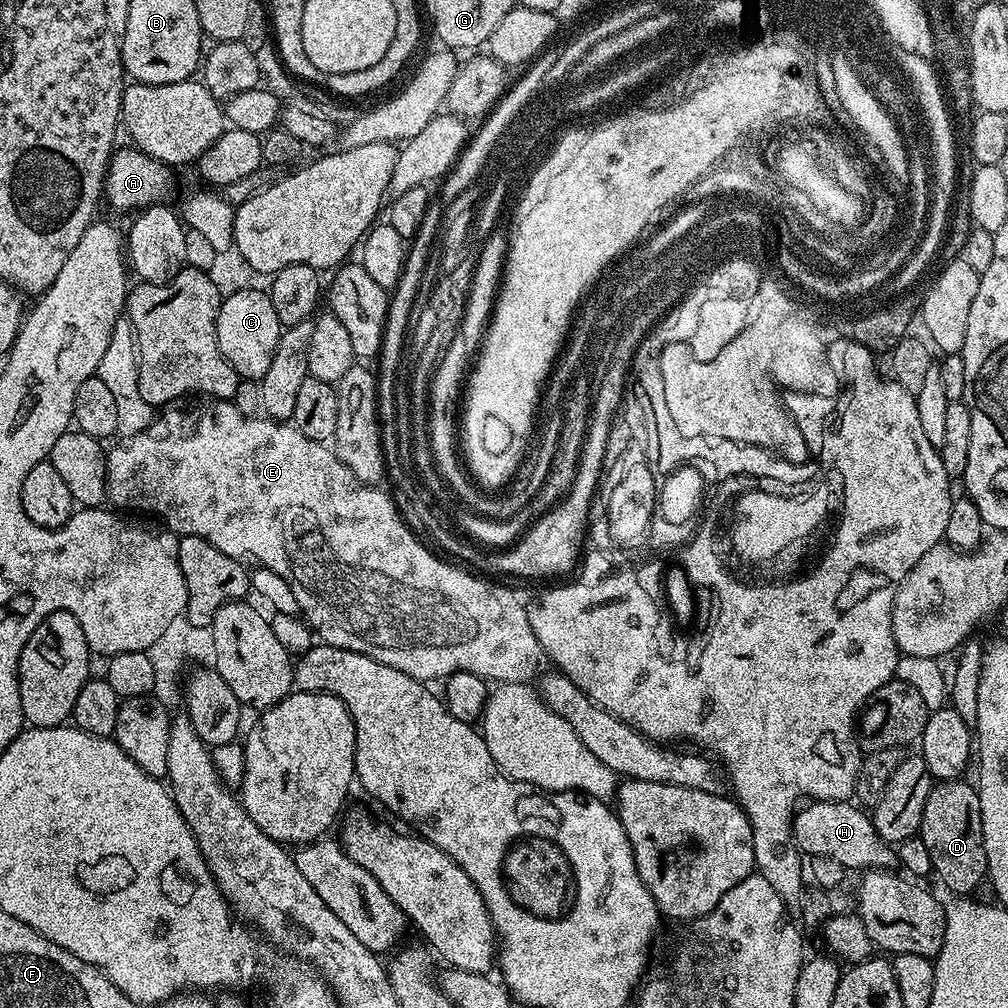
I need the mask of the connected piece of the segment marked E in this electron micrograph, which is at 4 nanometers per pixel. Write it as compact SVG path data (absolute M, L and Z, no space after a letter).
M212 400L197 414L196 425L188 433L184 433L184 428L178 421L160 418L145 432L121 439L119 442L121 444L116 444L113 448L109 447L106 452L108 458L107 499L113 500L117 504L115 505L117 509L137 508L140 512L153 512L154 515L164 519L161 520L163 527L180 536L202 538L210 542L210 546L214 546L222 554L241 562L257 560L255 563L259 567L269 568L286 580L300 607L299 615L323 643L342 650L366 654L386 666L394 666L394 670L402 670L402 674L410 674L410 678L425 682L443 681L454 672L478 674L489 682L506 684L526 684L535 681L541 675L545 667L543 664L546 664L546 653L530 626L525 601L520 601L510 589L483 580L483 578L488 579L483 575L471 576L470 573L447 564L444 561L447 559L443 555L433 551L409 528L407 522L400 516L392 496L385 489L383 492L383 487L362 483L336 457L335 451L327 443L306 438L306 434L299 432L290 422L269 420L260 414L244 415L239 412L238 406L232 400Z

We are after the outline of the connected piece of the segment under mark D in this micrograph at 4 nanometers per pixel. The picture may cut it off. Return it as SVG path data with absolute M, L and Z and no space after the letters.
M963 779L937 783L926 798L918 835L930 850L933 873L949 888L952 894L972 894L988 874L988 859L982 838L982 810L980 793L975 787L963 784Z

